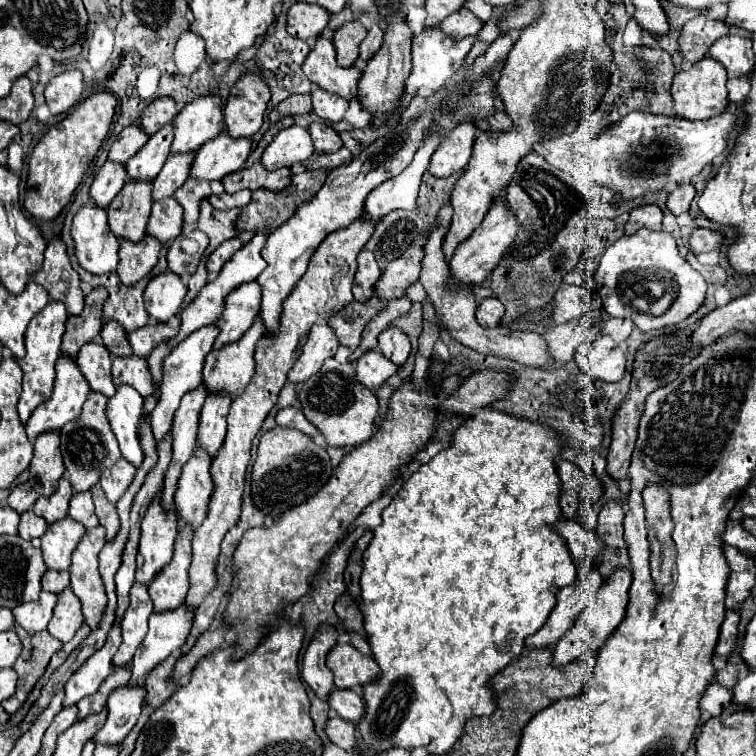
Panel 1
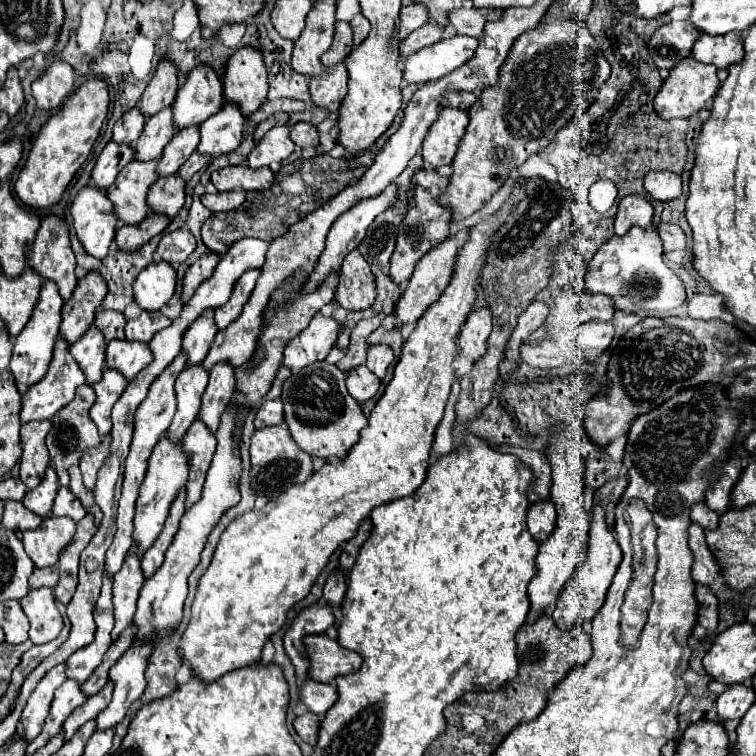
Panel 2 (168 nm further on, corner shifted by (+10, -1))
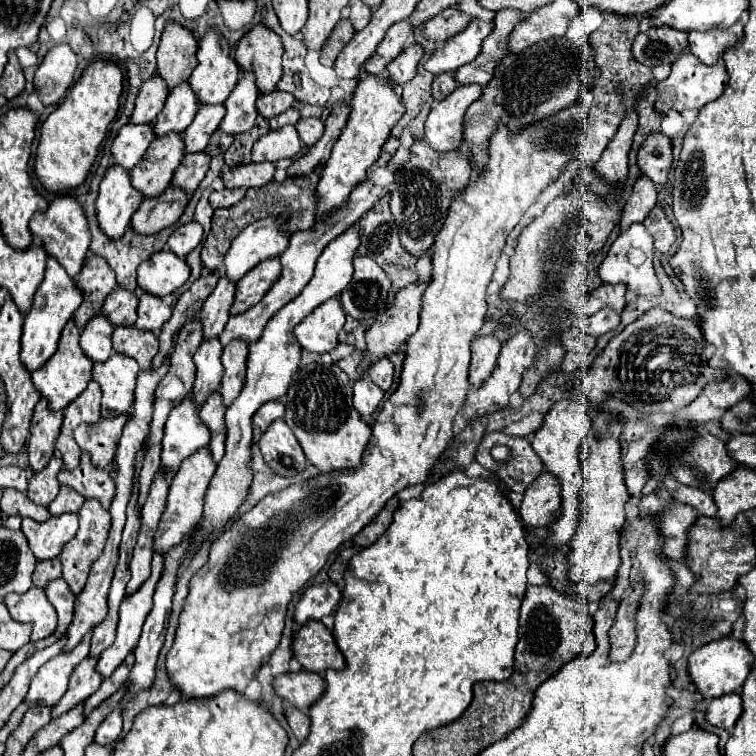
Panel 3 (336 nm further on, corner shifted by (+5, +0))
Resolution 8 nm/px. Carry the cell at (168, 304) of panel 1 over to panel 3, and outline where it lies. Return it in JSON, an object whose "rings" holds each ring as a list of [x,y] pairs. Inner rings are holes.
{"rings":[[[163,249],[159,253],[153,253],[143,265],[139,265],[137,283],[143,291],[165,297],[179,289],[189,279],[189,265],[185,259],[175,257],[169,249]]]}

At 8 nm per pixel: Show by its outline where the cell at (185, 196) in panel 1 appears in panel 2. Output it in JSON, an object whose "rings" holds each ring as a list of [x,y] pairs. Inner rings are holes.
{"rings":[[[194,152],[194,154],[186,160],[186,164],[178,170],[178,176],[180,176],[182,180],[186,180],[186,182],[188,182],[188,180],[190,180],[196,172],[200,172],[208,162],[210,162],[210,158],[208,158],[208,156],[202,156],[202,154]]]}

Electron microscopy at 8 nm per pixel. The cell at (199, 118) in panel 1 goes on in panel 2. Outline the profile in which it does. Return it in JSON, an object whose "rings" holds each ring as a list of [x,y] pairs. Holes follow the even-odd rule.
{"rings":[[[210,66],[194,68],[186,82],[180,86],[176,100],[172,102],[174,126],[178,130],[198,126],[216,114],[224,104],[222,82]]]}

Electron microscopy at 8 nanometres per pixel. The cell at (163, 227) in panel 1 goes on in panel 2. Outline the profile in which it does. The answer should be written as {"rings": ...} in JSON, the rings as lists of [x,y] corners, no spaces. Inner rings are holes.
{"rings":[[[172,174],[170,178],[158,178],[148,190],[148,208],[152,214],[162,214],[172,220],[184,206],[184,180]]]}

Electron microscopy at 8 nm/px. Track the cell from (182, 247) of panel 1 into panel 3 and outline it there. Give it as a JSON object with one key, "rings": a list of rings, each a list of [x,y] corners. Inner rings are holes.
{"rings":[[[189,221],[189,223],[177,227],[177,229],[171,233],[171,237],[169,237],[169,241],[167,241],[167,247],[169,247],[175,255],[185,257],[189,251],[193,251],[193,249],[201,243],[201,237],[203,237],[201,225],[199,225],[197,221]]]}

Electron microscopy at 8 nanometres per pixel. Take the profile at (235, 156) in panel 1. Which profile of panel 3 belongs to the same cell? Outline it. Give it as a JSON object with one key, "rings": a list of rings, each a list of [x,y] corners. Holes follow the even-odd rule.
{"rings":[[[243,71],[239,83],[235,85],[235,89],[225,101],[227,113],[219,129],[231,135],[249,131],[257,117],[257,105],[255,105],[257,97],[259,97],[259,89],[255,85],[255,75],[251,71]]]}

